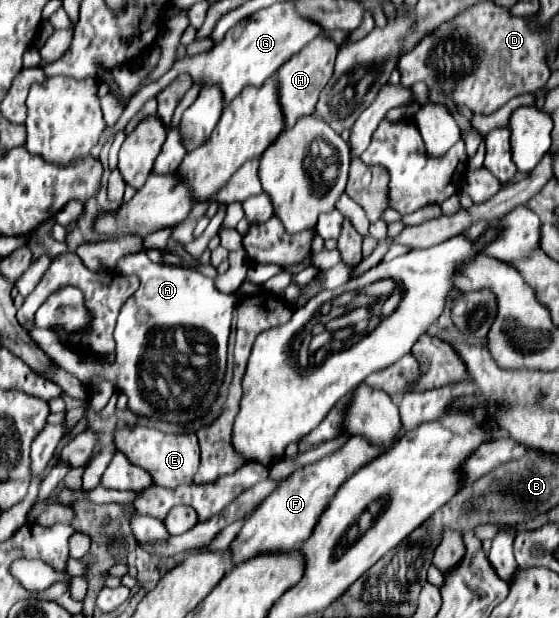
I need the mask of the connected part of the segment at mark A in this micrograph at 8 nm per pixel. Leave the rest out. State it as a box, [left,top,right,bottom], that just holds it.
[32,252,238,416]

